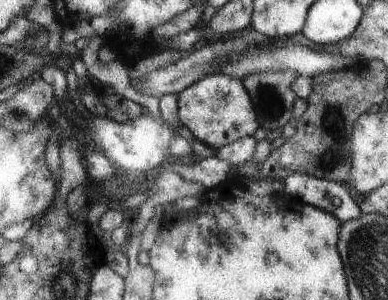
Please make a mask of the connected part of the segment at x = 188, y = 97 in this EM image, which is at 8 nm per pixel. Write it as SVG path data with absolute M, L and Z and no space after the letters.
M222 73L208 74L185 87L177 97L179 123L192 133L195 141L217 150L236 139L248 137L258 129L258 121L252 109L248 93L240 79L226 77Z

